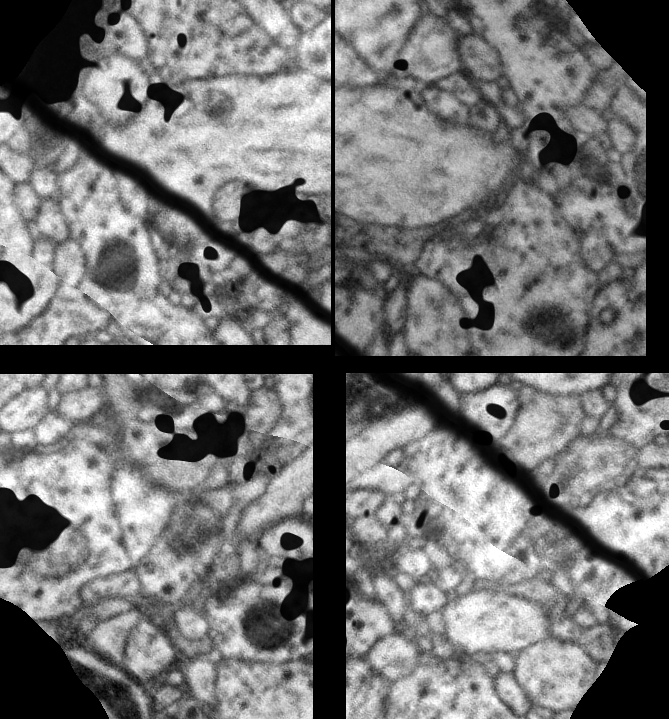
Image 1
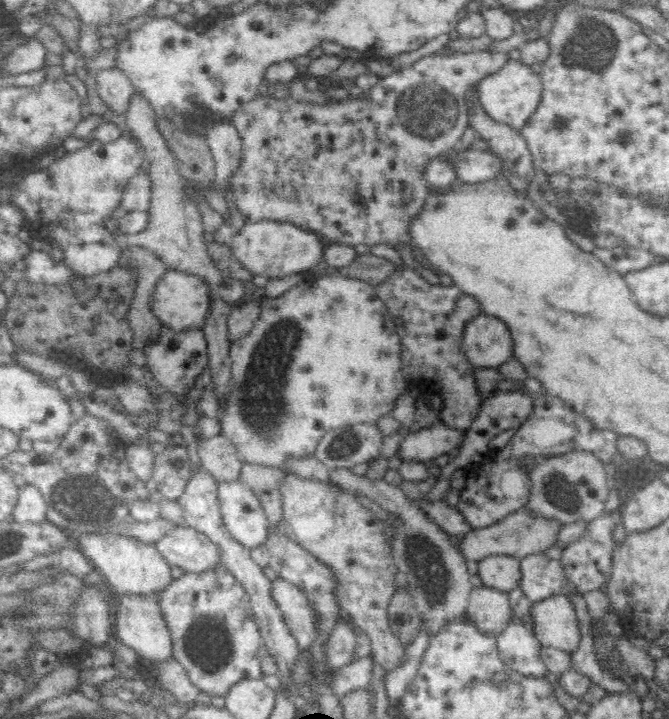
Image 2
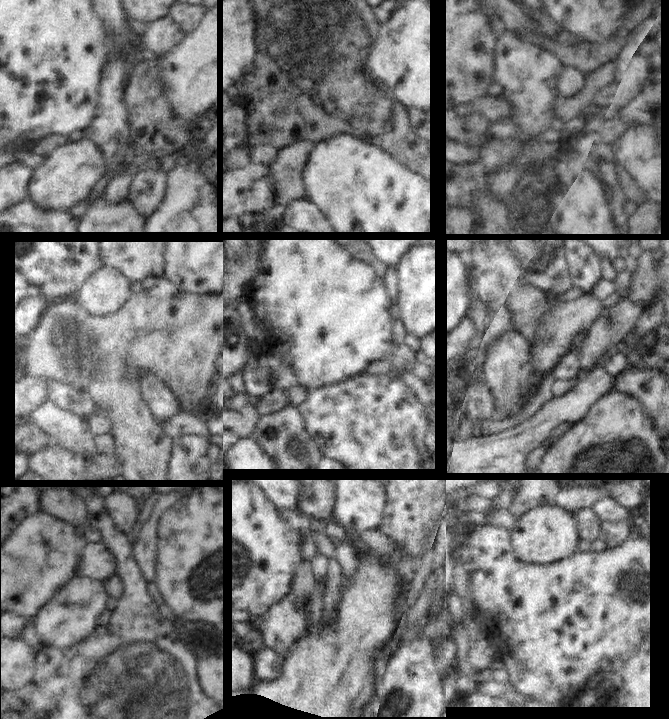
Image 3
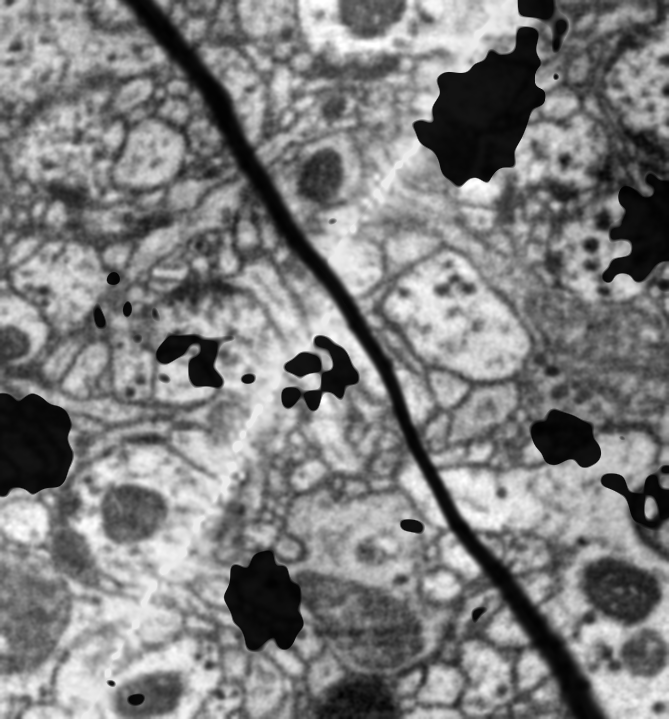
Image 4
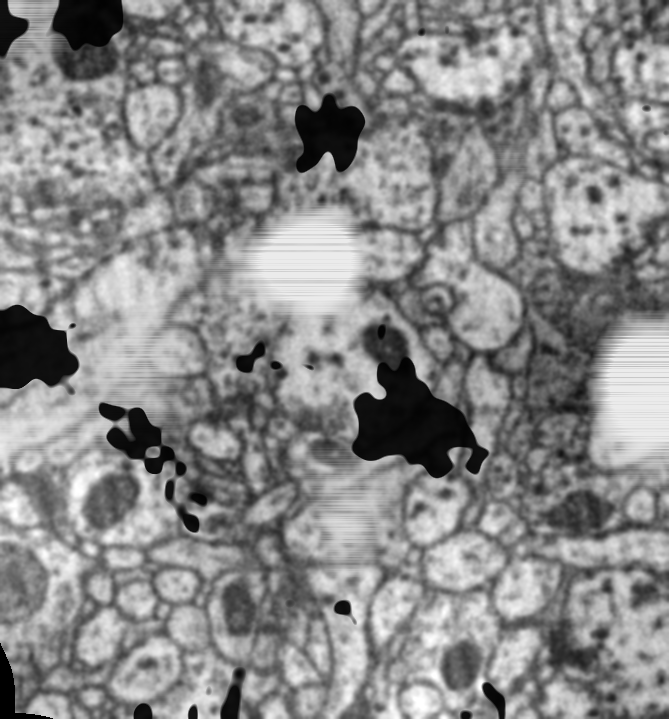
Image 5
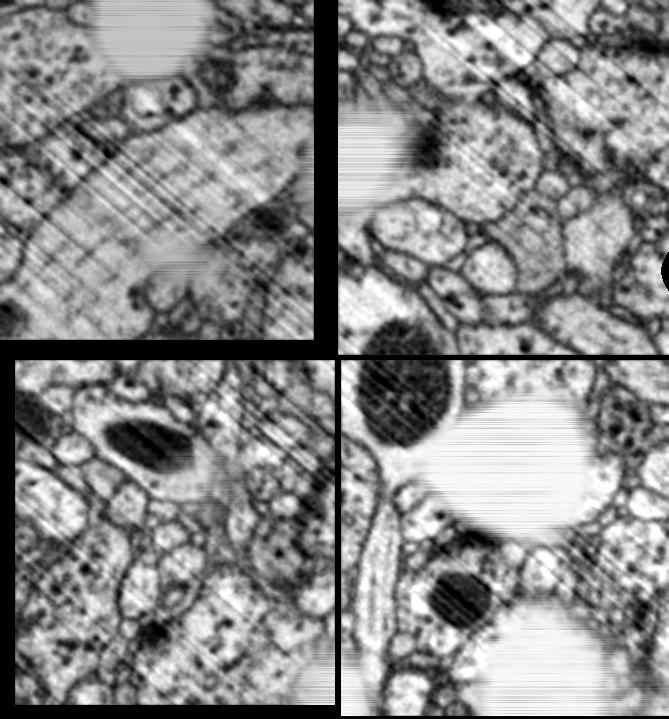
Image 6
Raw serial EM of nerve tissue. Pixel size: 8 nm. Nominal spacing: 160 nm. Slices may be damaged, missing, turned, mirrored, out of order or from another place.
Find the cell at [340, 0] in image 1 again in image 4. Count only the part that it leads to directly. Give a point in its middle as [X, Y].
[153, 155]

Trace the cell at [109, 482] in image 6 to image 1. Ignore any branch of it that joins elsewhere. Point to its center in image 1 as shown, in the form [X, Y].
[51, 224]

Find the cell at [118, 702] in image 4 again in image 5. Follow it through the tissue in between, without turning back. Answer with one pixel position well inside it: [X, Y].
[155, 667]

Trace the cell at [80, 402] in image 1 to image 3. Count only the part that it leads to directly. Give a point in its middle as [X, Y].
[62, 502]

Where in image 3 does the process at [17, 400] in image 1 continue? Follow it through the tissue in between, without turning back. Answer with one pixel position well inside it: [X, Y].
[68, 615]

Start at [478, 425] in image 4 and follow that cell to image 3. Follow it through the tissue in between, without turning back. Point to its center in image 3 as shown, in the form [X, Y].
[283, 178]

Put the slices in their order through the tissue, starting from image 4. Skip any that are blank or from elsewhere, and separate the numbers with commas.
4, 3, 5, 2, 6, 1

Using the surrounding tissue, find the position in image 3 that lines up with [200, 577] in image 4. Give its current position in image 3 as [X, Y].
[122, 514]

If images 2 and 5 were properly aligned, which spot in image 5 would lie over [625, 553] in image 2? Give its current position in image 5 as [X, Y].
[43, 553]

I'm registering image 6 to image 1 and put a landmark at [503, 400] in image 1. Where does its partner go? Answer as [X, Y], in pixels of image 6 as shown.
[490, 238]

